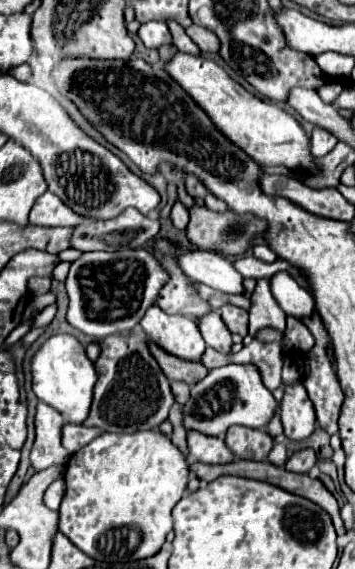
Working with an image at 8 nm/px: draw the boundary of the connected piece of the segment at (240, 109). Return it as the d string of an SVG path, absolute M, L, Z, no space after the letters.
M177 52L165 64L165 70L195 100L195 104L209 114L217 130L223 132L235 146L241 146L241 150L257 164L261 166L283 164L289 170L297 168L311 170L313 156L309 150L309 138L305 136L303 128L289 112L285 112L277 104L265 102L255 94L247 92L221 66L217 66L209 58Z

